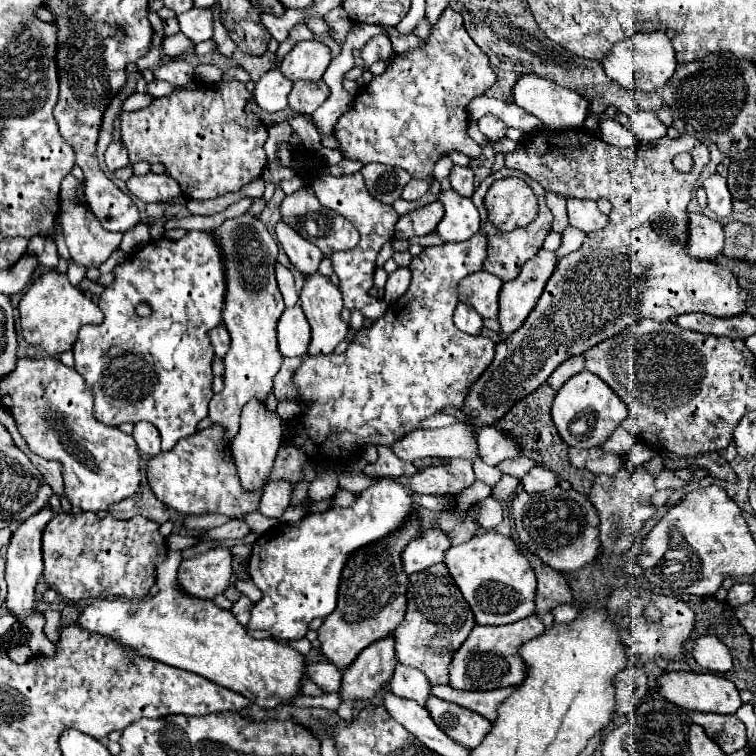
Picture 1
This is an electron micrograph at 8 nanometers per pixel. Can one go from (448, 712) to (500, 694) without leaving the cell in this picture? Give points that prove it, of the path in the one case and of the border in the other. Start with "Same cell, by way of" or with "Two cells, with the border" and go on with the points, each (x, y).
Two cells, with the border (431, 696), (439, 697), (439, 699), (444, 699), (445, 701), (450, 701), (475, 711), (475, 713), (482, 715), (485, 719), (492, 722)

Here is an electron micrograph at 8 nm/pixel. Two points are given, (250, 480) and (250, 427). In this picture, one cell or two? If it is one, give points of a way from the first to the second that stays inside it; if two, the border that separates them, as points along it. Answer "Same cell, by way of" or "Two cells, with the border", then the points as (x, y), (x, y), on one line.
Same cell, by way of (257, 443)

